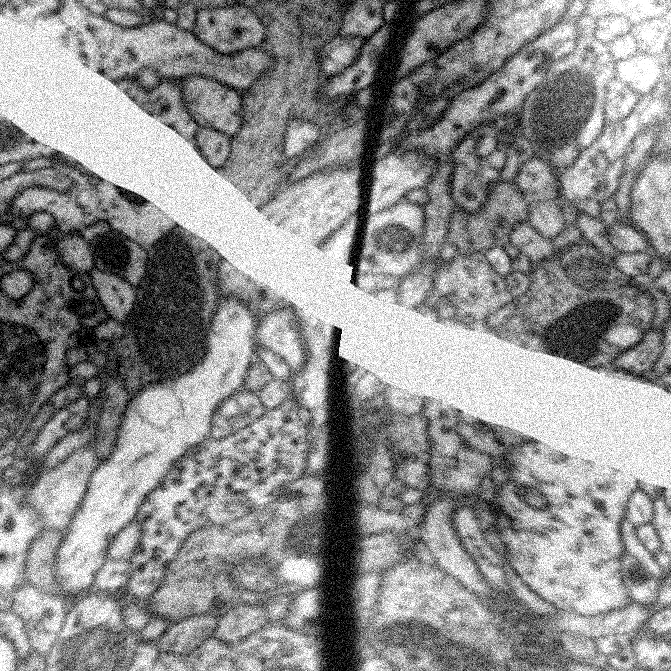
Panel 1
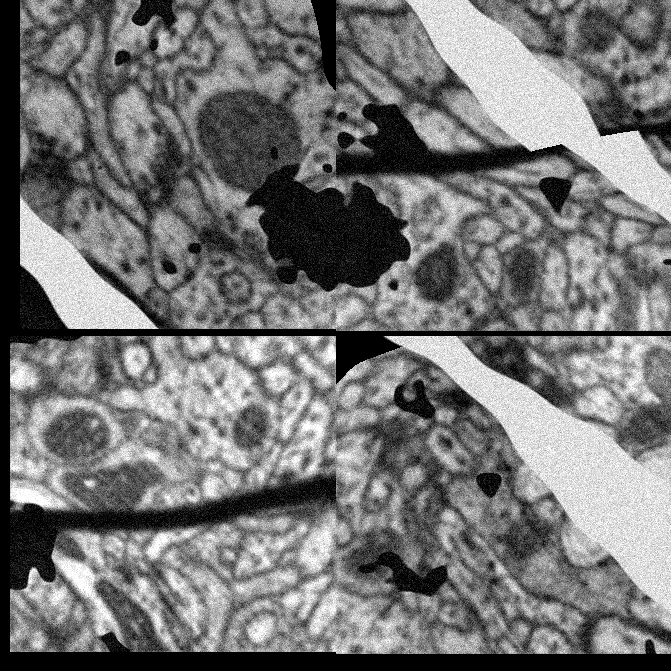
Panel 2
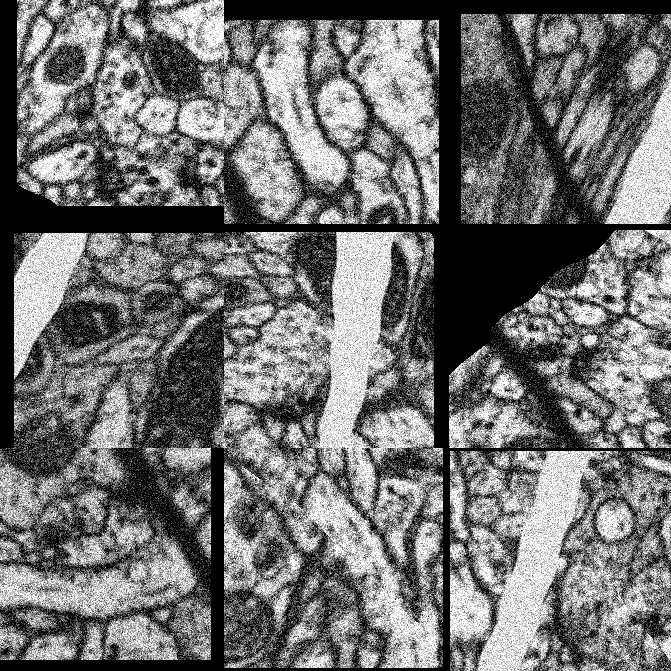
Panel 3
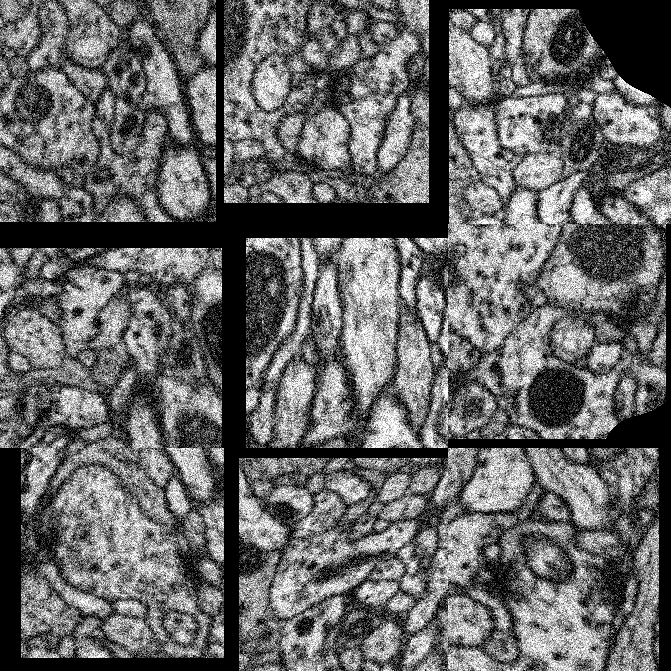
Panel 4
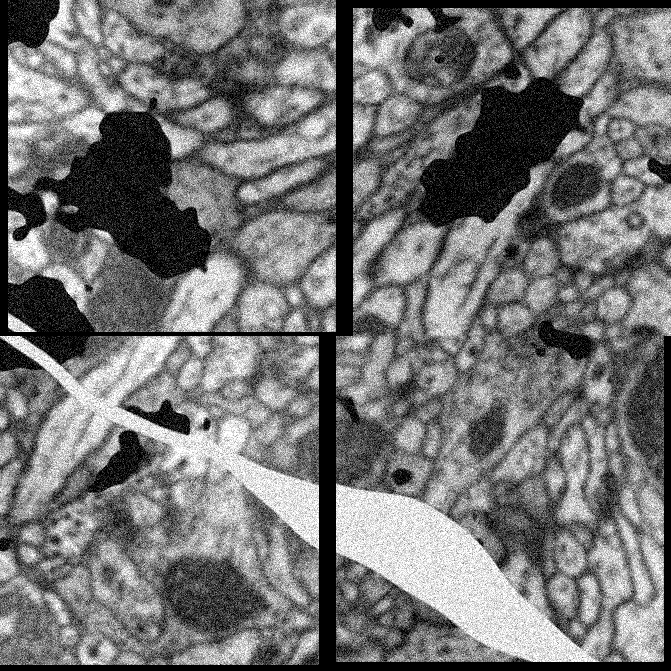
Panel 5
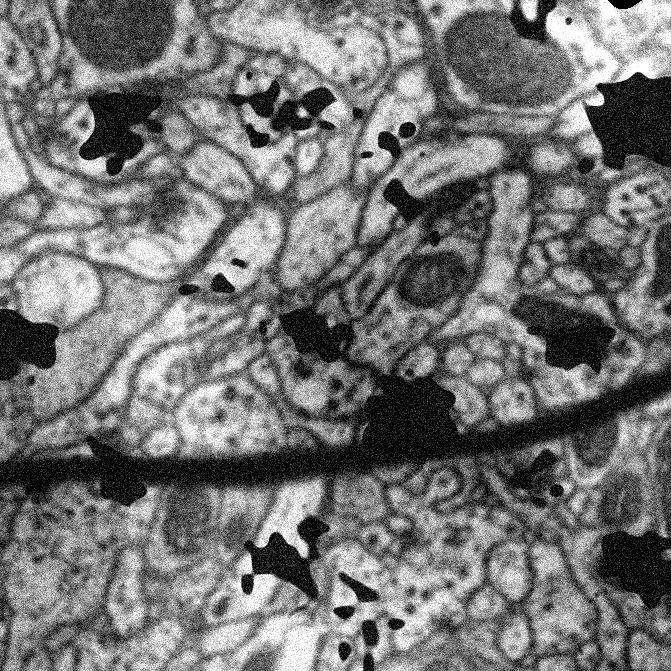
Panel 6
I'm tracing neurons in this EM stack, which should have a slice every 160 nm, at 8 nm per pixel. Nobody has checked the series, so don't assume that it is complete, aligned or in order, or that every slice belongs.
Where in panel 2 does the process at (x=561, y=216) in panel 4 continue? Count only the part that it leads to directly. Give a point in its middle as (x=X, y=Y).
(x=96, y=230)

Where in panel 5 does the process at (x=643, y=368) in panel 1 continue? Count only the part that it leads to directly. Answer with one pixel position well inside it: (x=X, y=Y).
(x=531, y=454)

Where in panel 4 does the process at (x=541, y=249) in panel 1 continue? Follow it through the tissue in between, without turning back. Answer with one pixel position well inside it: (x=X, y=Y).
(x=133, y=634)

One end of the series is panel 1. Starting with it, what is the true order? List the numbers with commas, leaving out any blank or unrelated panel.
1, 5, 3, 2, 6, 4

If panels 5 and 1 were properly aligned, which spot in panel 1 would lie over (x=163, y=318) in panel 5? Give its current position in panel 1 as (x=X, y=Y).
(x=205, y=326)

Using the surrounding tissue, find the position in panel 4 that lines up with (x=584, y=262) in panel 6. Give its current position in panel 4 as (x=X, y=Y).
(x=383, y=608)

